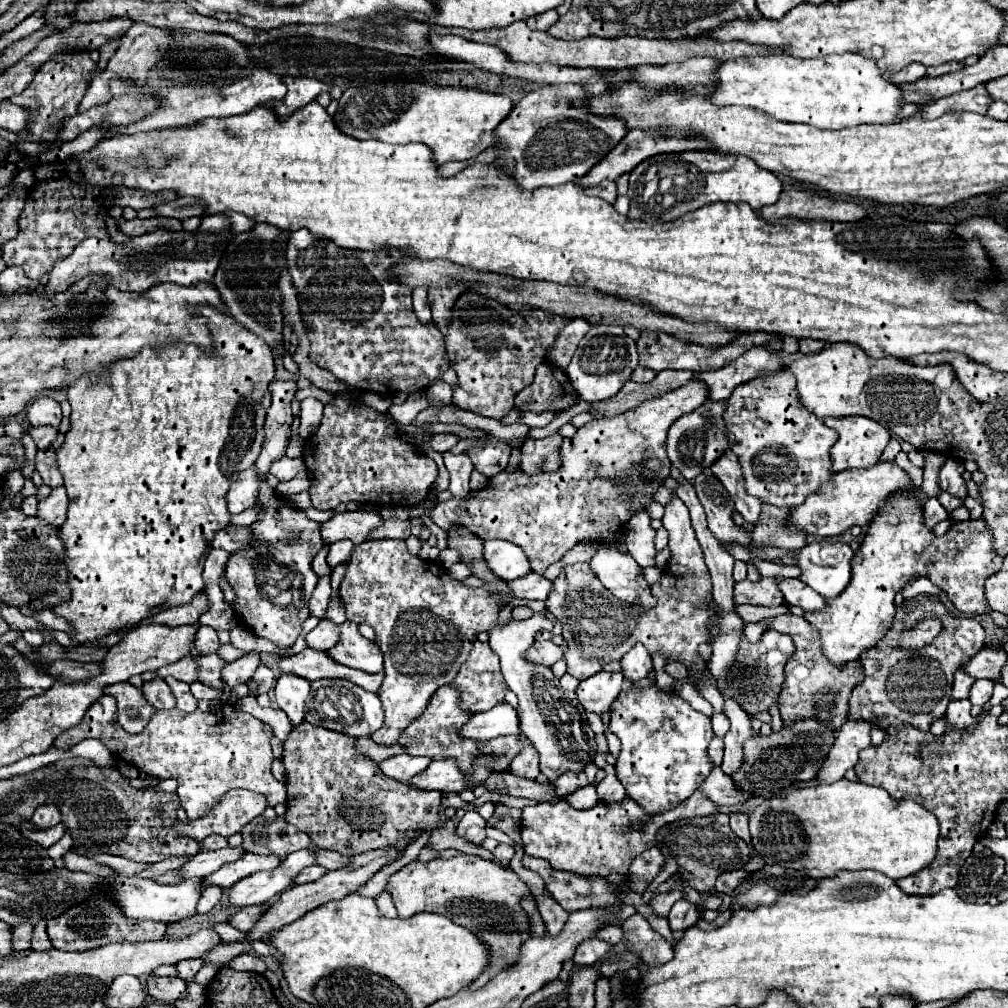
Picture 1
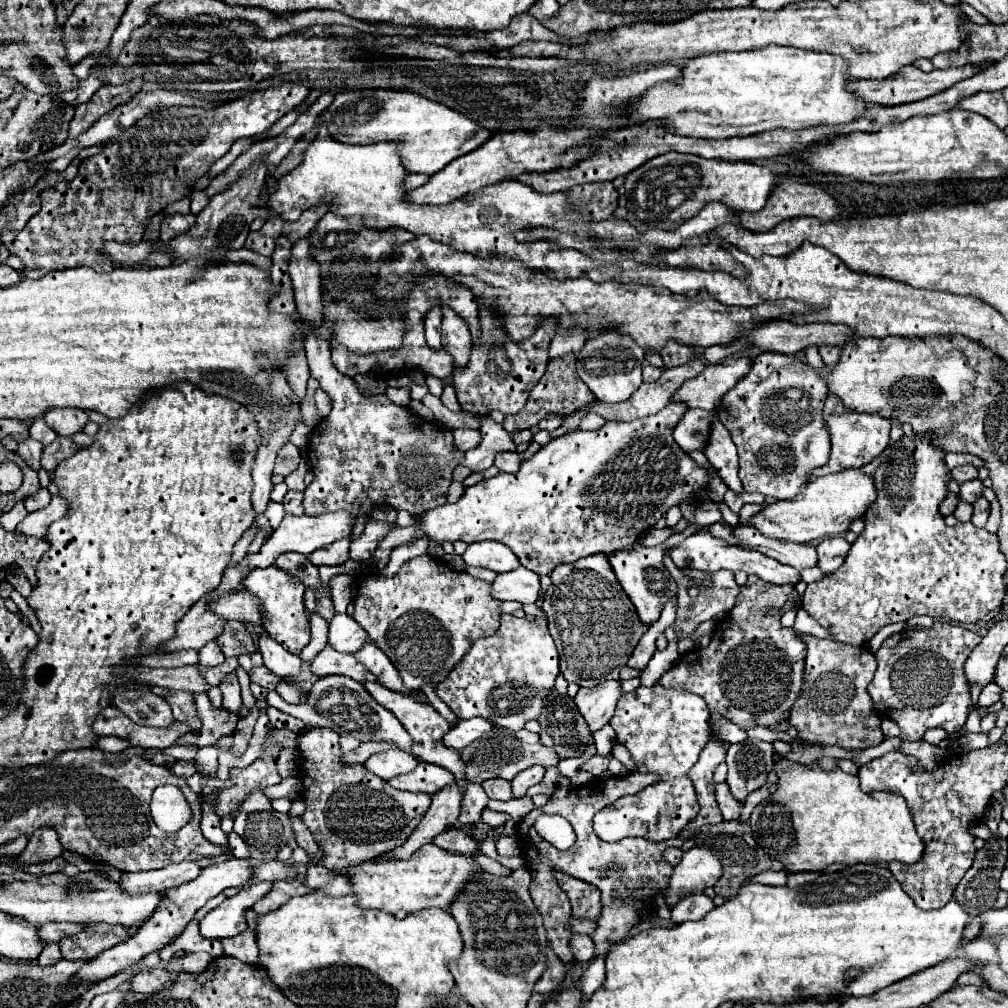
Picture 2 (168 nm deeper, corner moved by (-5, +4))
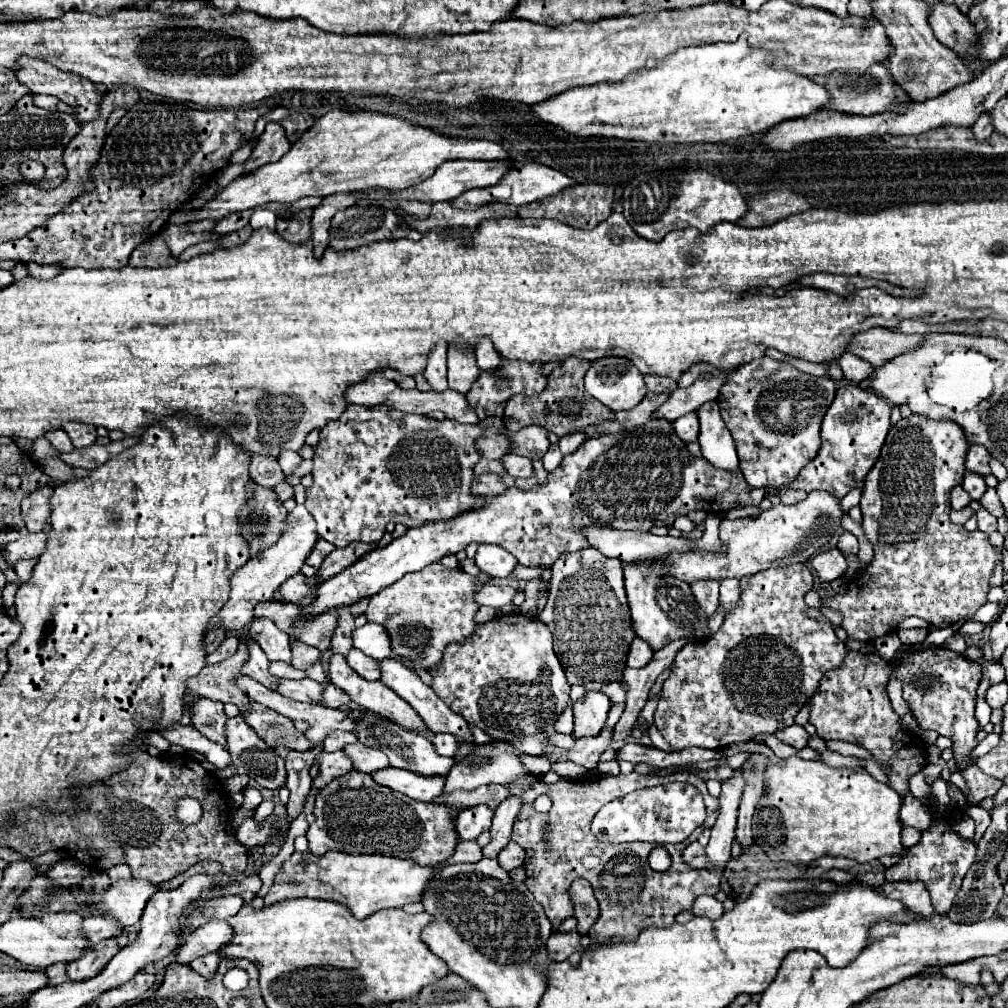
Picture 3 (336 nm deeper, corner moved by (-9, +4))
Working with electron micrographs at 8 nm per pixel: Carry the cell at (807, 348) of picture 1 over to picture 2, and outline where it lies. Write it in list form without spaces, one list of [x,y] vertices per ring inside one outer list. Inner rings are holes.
[[[829,345],[819,347],[819,353],[821,353],[821,357],[823,357],[823,361],[825,361],[827,367],[835,365],[839,361],[839,357],[841,357],[841,351],[837,351],[837,347],[829,347]]]

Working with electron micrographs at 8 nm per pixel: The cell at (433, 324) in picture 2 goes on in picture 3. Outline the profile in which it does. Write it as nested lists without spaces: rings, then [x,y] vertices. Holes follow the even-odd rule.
[[[435,345],[431,349],[423,375],[435,391],[447,389],[447,345]]]

